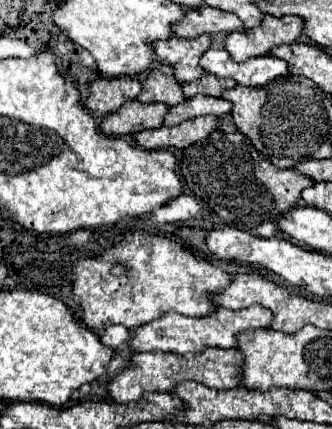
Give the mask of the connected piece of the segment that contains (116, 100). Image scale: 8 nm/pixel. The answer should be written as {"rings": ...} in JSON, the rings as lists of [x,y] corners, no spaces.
{"rings":[[[97,78],[89,84],[85,106],[91,112],[109,114],[115,112],[123,102],[135,100],[139,92],[141,82],[137,78]]]}

